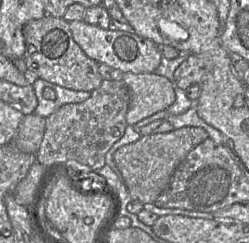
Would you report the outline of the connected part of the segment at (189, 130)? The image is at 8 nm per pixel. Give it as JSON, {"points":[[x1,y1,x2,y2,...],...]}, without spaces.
{"points":[[182,127,167,133,153,133,120,147,114,153,114,162,120,171,133,200,143,204,154,203,169,186,177,166,198,144,208,138,201,127]]}

